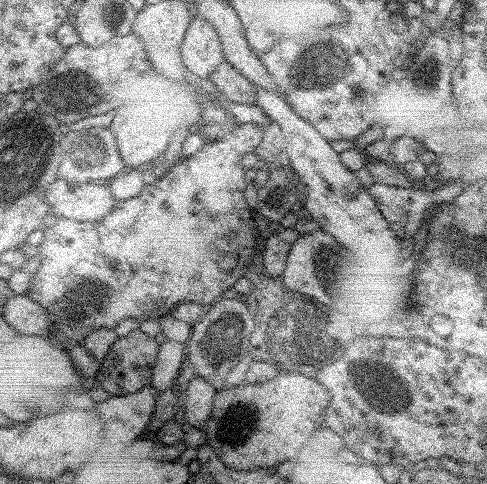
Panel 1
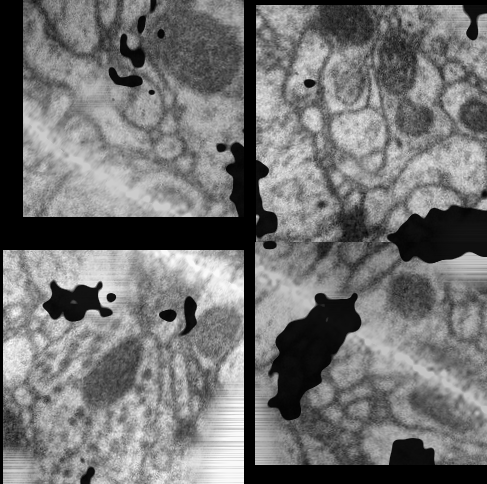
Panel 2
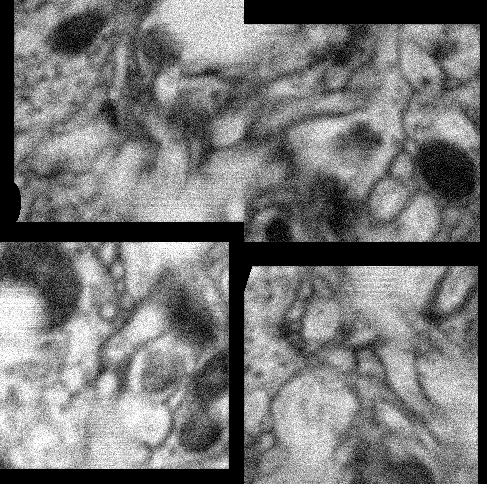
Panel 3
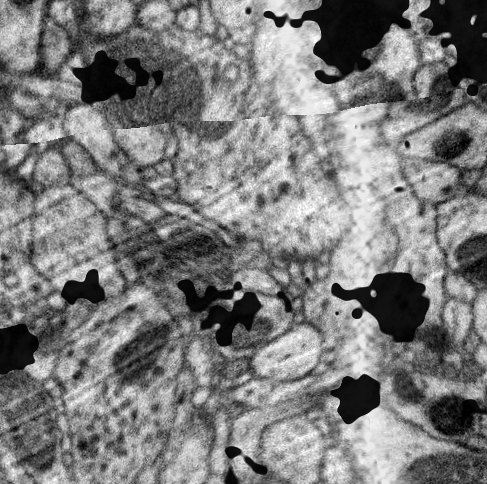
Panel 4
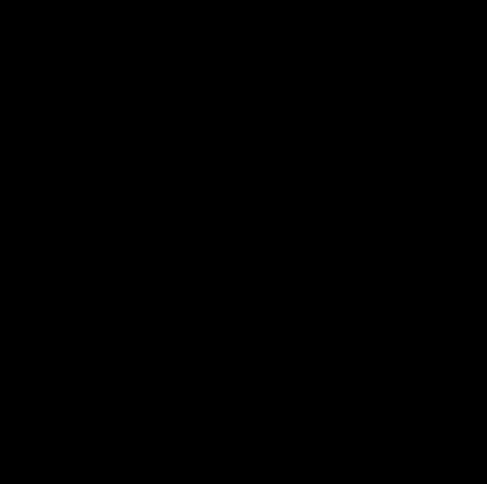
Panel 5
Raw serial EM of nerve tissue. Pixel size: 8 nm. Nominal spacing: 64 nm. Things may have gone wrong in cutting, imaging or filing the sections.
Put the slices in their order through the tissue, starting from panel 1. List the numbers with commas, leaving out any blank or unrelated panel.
1, 2, 3, 4

